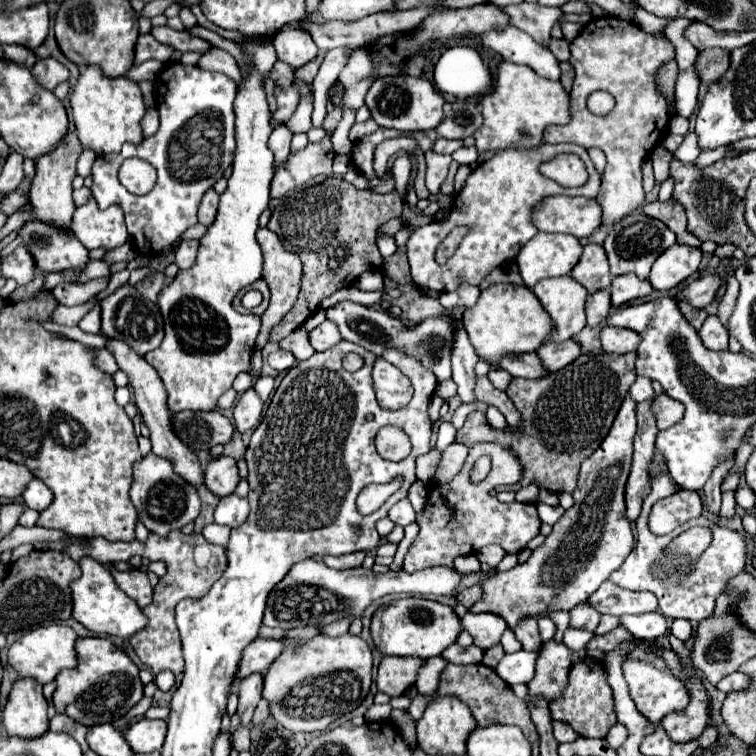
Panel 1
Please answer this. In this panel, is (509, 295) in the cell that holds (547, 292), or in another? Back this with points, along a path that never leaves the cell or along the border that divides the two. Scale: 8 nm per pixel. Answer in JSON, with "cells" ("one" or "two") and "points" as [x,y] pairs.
{"cells":"two","points":[[533,289],[534,294],[546,309],[546,312],[555,322],[555,330],[551,333],[550,339],[547,339],[545,343]]}

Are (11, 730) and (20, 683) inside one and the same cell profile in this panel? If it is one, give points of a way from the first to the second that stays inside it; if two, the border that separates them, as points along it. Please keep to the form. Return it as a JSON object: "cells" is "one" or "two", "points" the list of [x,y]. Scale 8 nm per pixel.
{"cells":"one","points":[[23,707]]}

